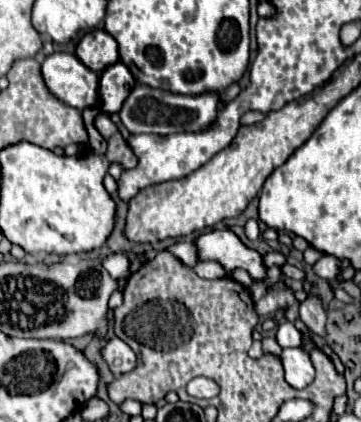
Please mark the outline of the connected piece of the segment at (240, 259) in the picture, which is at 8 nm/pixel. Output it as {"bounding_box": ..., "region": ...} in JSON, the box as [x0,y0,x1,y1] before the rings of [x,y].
{"bounding_box":[195,229,265,279],"region":[[[213,229],[195,239],[199,261],[217,261],[225,271],[245,269],[253,279],[265,277],[263,259],[257,251],[245,247],[231,229]]]}

